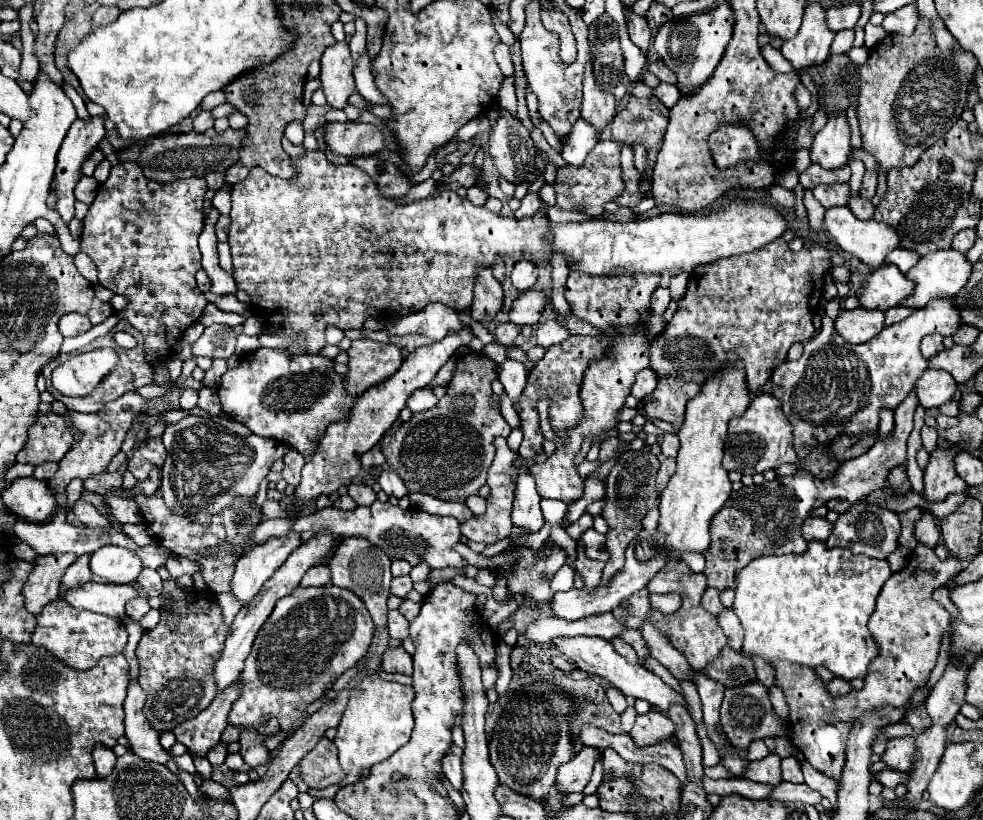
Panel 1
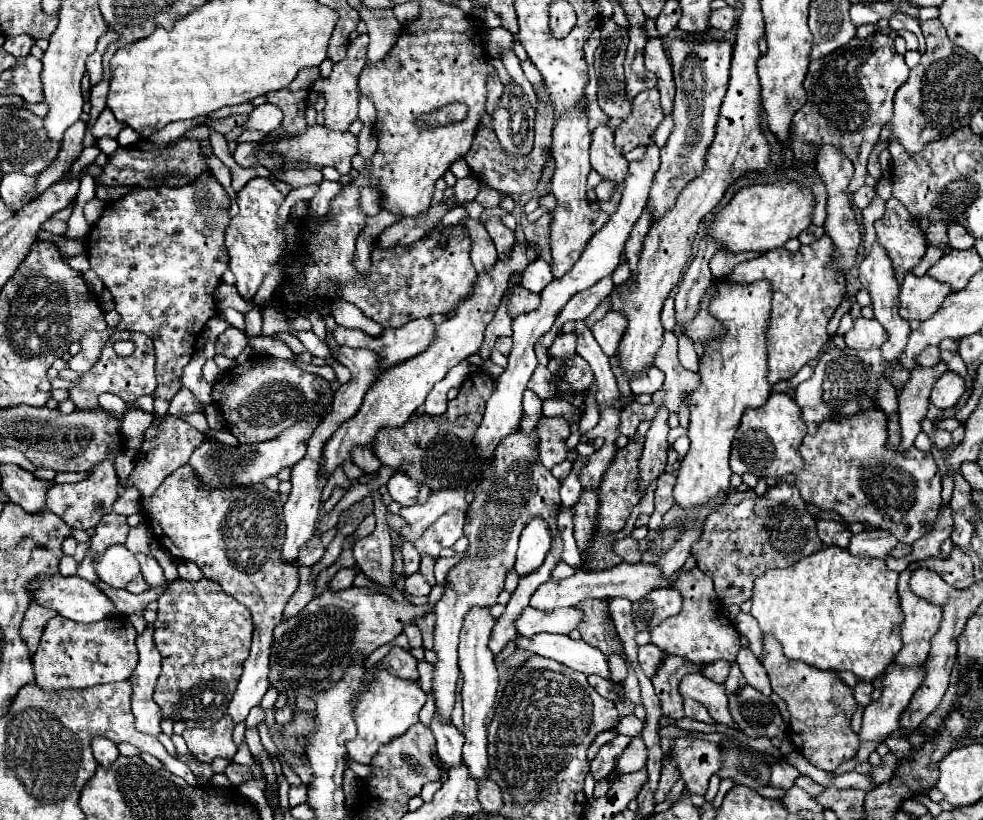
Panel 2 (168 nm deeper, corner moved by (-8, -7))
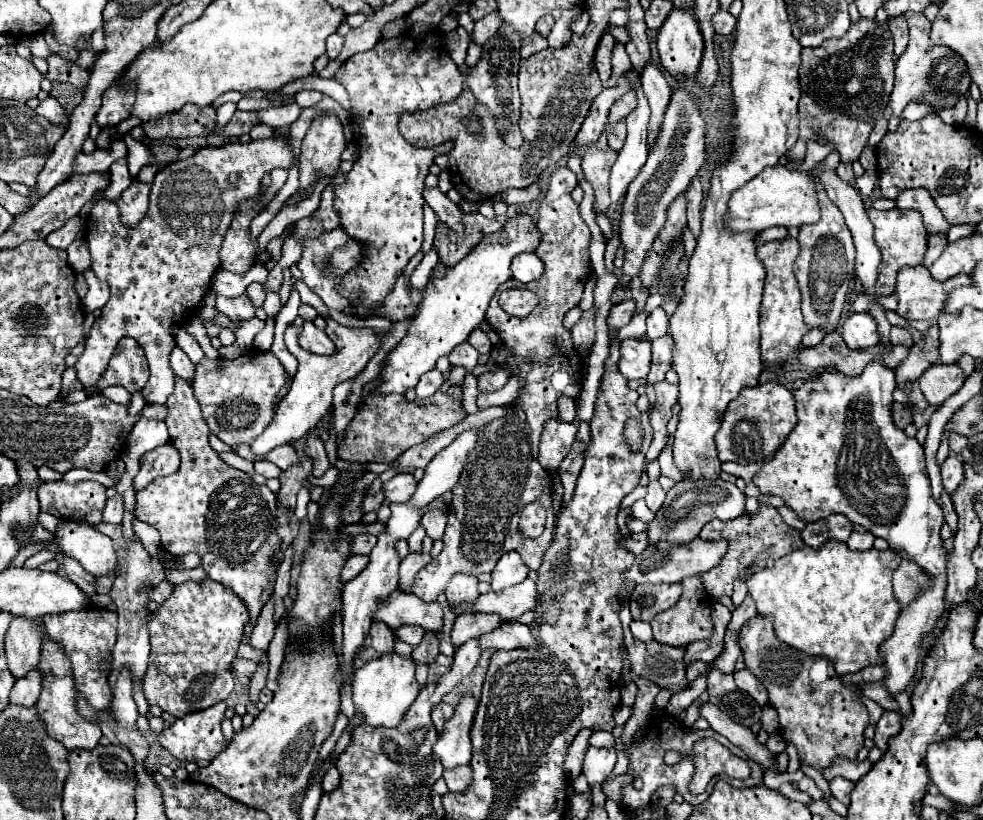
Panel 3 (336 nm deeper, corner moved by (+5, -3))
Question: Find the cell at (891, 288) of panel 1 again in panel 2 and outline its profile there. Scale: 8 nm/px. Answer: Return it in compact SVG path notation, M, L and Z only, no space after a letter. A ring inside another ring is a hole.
M913 273L905 275L903 289L899 293L901 317L907 321L925 321L929 315L935 315L941 309L943 299L949 295L949 285L939 283L937 279L923 275L915 277Z

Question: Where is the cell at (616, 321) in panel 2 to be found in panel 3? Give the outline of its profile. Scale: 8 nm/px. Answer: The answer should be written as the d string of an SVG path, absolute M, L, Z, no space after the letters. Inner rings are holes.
M634 299L622 301L622 303L614 305L614 307L610 309L610 313L608 313L608 319L606 319L608 329L620 329L620 327L628 325L630 319L632 319L632 315L634 315L634 311L636 311Z

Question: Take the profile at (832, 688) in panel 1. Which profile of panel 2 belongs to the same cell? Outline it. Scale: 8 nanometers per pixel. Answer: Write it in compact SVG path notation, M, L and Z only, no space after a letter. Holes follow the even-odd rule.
M859 681L857 687L853 689L855 693L855 699L861 707L867 707L871 703L871 693L873 693L873 683L867 683L867 681Z

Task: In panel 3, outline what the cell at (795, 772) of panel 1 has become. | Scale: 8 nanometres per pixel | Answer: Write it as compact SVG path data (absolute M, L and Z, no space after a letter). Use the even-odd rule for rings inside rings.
M802 777L798 781L798 789L800 791L806 791L812 799L822 799L822 791L816 787L816 783L810 779L810 777Z

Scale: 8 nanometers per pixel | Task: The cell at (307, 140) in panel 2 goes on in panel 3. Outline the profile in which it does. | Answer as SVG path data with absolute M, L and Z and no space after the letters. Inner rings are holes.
M268 137L260 141L250 141L246 145L228 143L224 147L202 147L196 155L184 161L174 161L156 173L150 185L148 213L138 225L126 227L120 221L120 209L114 201L98 201L92 207L90 217L86 219L86 243L92 255L94 275L110 285L110 301L102 307L102 315L94 321L84 343L84 353L74 365L78 379L86 391L92 391L92 383L96 383L100 371L104 371L104 367L108 365L116 343L122 337L134 337L146 351L146 359L150 365L148 385L140 393L148 405L166 403L168 395L174 391L174 371L168 357L176 343L170 331L174 325L190 321L196 315L200 301L206 297L212 285L212 277L220 267L218 251L224 239L224 231L228 231L228 223L232 221L232 211L236 209L236 203L240 199L258 195L258 185L264 173L270 173L276 167L290 169L292 165L298 165L298 159L294 157L290 137Z

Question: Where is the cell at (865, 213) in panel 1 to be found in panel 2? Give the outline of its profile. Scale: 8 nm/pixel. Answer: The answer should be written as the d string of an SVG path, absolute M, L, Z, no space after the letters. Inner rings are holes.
M867 185L859 187L859 189L851 195L851 199L853 199L853 205L855 205L857 209L865 209L865 207L871 203L871 199L873 199L873 187L867 187Z

